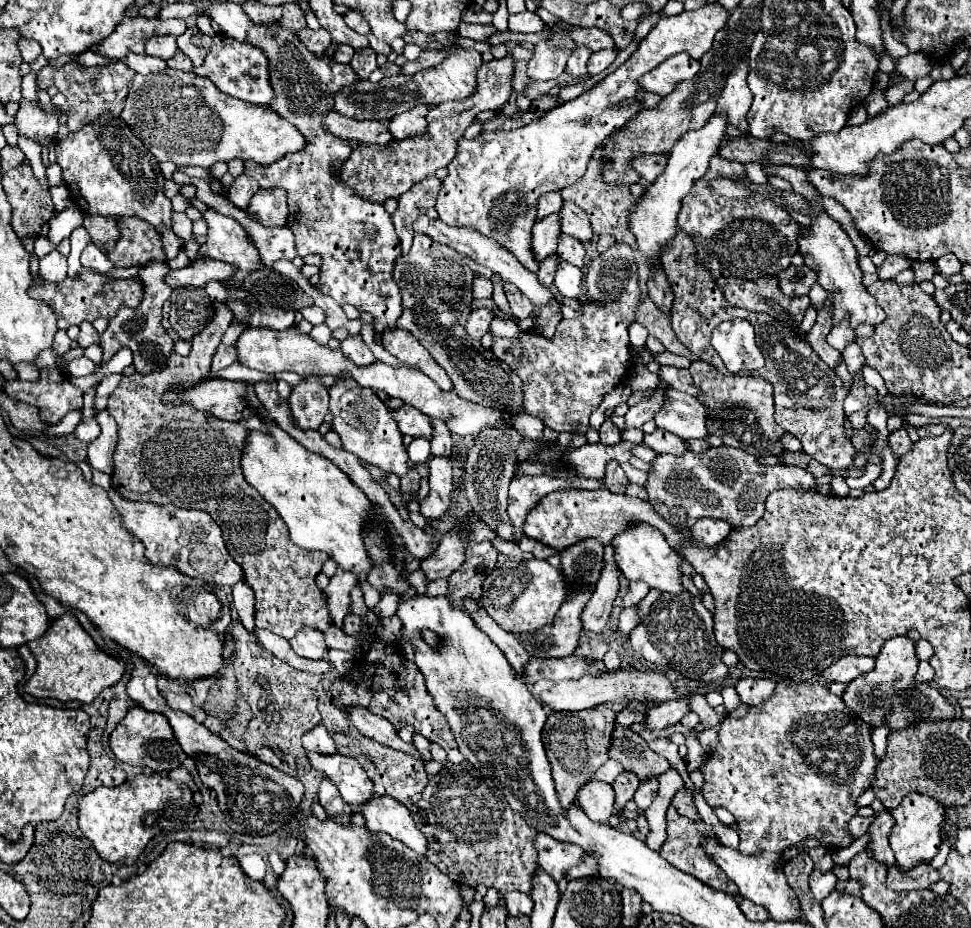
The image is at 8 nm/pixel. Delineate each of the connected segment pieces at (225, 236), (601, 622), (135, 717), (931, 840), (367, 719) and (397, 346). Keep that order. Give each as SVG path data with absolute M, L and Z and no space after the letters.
M208 210L204 220L208 224L208 236L198 250L198 258L234 264L236 272L230 276L230 280L226 280L224 286L244 288L244 278L262 266L258 248L254 248L248 232L234 218L222 216L216 210Z
M608 544L604 546L604 562L606 562L606 566L596 584L596 590L582 612L584 630L590 630L590 632L602 632L602 628L608 624L612 604L620 590L618 564L614 560L614 550L608 548Z
M132 706L124 716L124 720L114 728L114 732L110 734L110 748L120 762L134 766L148 766L158 772L174 770L182 766L182 762L186 760L186 754L176 742L166 716L158 712L148 712L140 706Z
M912 792L892 812L894 812L892 816L894 816L896 824L894 824L888 840L890 840L890 848L896 856L896 866L906 870L906 868L914 868L914 864L922 864L922 860L930 862L938 854L938 848L940 848L940 832L942 832L946 810L934 798Z
M342 708L342 712L346 714L346 718L356 726L356 730L358 730L362 736L366 736L366 738L370 738L370 740L374 740L374 742L378 742L378 744L382 744L382 746L388 746L388 748L392 748L392 750L410 752L410 756L418 756L418 758L422 760L422 756L420 756L420 752L416 750L416 746L414 746L414 744L408 744L408 742L402 742L402 738L394 732L394 724L390 724L388 720L382 720L382 716L374 716L368 708L366 708L366 710L364 710L364 708Z
M386 328L386 332L382 332L382 344L400 362L412 364L420 372L430 376L442 390L452 390L452 382L446 372L434 362L426 348L422 348L422 344L418 344L418 340L410 336L410 332L400 328Z

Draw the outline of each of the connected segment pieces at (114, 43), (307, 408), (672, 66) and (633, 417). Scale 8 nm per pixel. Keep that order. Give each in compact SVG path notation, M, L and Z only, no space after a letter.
M124 18L118 28L102 40L98 46L92 46L94 52L122 60L130 52L144 52L144 44L150 36L160 36L160 34L170 34L174 38L182 36L182 32L188 28L186 20L176 18L176 20L160 20L160 18Z
M304 378L288 398L292 416L302 430L318 430L328 414L328 390L314 378Z
M676 54L664 60L660 66L650 70L648 74L644 74L642 78L638 78L638 84L644 90L654 92L658 96L668 96L678 82L692 78L698 70L700 70L698 60L694 60L688 54Z
M660 384L660 390L656 390L646 402L640 402L636 406L630 406L630 410L624 416L626 430L630 430L630 428L642 428L642 424L646 420L652 420L654 418L654 412L662 406L664 388L666 388L666 384Z

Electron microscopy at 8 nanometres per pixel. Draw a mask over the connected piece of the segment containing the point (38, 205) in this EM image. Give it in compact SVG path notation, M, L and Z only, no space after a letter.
M28 166L4 174L4 192L12 204L12 228L18 236L40 232L42 222L51 218L54 204L50 193L34 178Z

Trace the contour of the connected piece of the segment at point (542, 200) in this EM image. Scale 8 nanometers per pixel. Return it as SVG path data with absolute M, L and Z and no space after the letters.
M548 192L538 198L538 218L546 218L552 212L558 212L562 208L562 196L560 192Z

